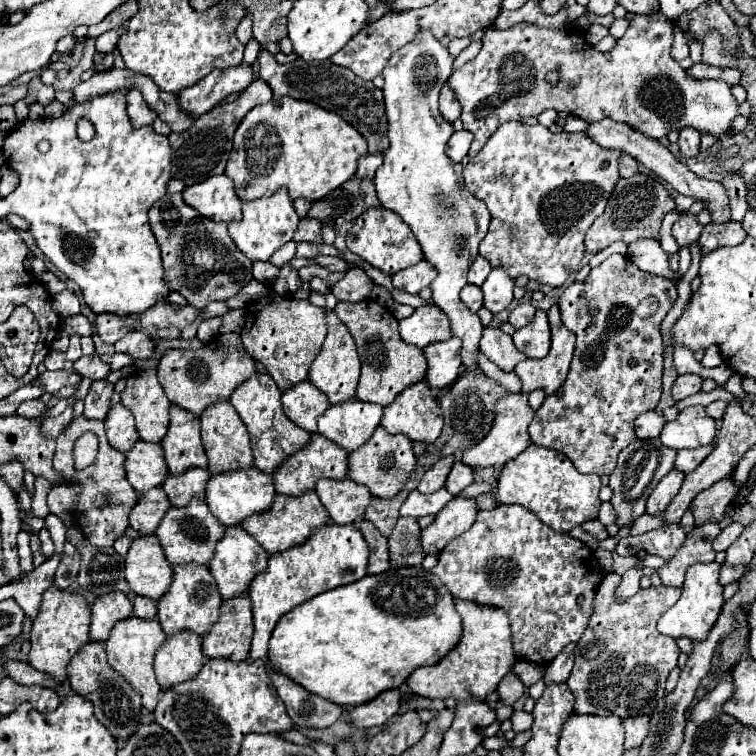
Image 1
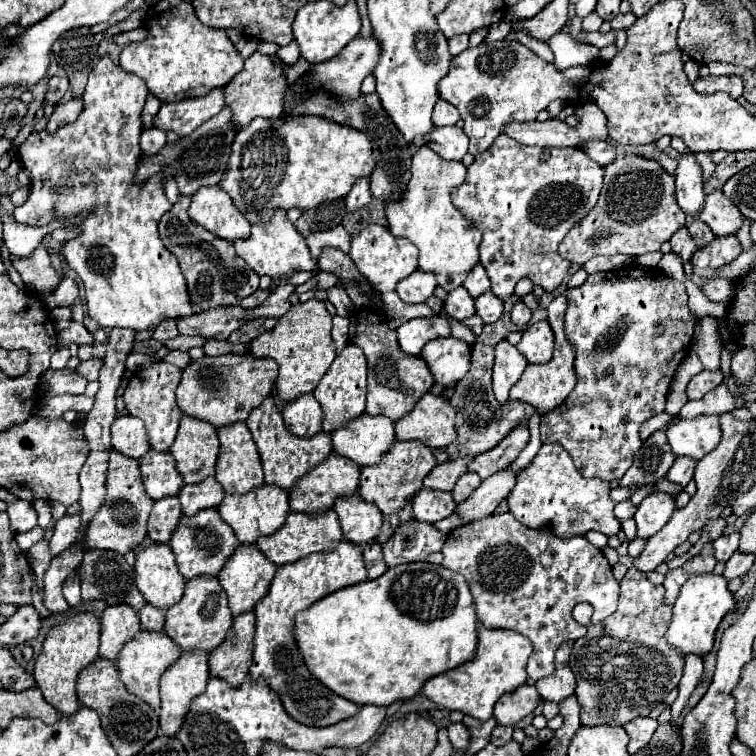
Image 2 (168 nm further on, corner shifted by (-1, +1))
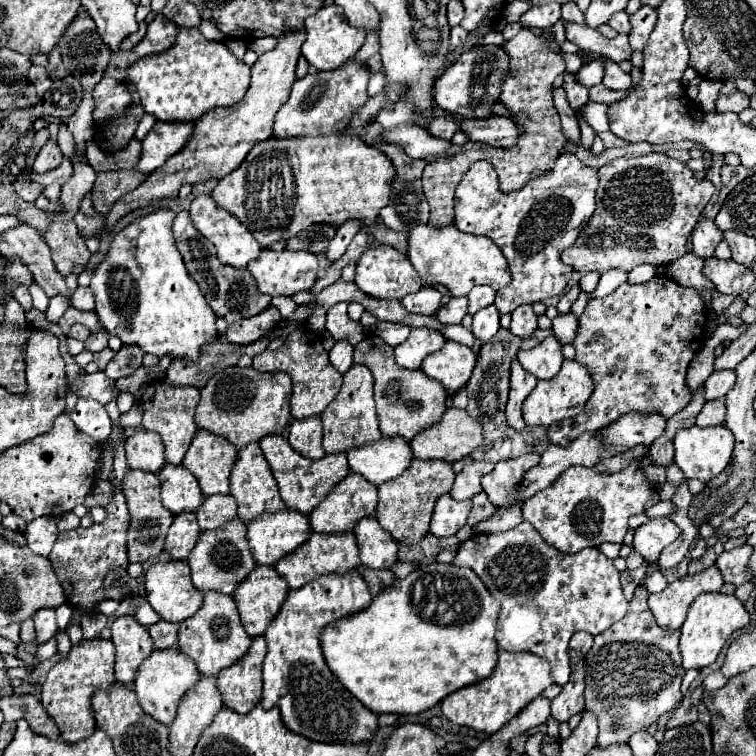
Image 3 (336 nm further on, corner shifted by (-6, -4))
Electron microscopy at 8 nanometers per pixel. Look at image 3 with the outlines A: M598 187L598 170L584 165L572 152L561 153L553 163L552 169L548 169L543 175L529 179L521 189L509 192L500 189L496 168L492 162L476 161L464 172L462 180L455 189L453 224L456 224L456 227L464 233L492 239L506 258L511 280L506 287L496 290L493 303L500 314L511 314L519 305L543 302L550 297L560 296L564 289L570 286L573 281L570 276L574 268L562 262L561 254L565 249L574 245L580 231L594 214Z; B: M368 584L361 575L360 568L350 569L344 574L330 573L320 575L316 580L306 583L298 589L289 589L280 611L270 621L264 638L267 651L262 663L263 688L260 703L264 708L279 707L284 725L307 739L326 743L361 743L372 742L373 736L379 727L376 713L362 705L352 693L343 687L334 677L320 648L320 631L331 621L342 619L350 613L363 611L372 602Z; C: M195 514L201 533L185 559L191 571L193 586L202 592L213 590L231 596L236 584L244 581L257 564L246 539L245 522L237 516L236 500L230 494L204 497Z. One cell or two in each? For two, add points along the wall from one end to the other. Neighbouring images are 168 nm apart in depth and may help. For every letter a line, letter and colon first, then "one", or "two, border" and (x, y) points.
A: one
B: one
C: two, border (236, 516), (215, 528), (201, 530)

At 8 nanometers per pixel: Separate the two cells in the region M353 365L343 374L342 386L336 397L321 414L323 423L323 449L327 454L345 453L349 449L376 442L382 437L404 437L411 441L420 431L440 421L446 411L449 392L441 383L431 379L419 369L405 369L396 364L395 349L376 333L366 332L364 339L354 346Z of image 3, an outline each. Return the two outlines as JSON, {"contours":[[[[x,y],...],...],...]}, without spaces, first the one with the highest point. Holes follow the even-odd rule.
{"contours":[[[[366,332],[364,339],[354,346],[353,362],[366,365],[374,376],[374,399],[380,432],[383,437],[404,437],[411,441],[420,431],[440,421],[446,411],[449,392],[441,383],[419,369],[405,369],[396,364],[395,349],[376,333]]],[[[353,363],[343,374],[342,386],[336,397],[321,414],[323,449],[327,454],[345,453],[349,449],[376,442],[383,437],[379,429],[373,388],[374,376],[366,365]]]]}

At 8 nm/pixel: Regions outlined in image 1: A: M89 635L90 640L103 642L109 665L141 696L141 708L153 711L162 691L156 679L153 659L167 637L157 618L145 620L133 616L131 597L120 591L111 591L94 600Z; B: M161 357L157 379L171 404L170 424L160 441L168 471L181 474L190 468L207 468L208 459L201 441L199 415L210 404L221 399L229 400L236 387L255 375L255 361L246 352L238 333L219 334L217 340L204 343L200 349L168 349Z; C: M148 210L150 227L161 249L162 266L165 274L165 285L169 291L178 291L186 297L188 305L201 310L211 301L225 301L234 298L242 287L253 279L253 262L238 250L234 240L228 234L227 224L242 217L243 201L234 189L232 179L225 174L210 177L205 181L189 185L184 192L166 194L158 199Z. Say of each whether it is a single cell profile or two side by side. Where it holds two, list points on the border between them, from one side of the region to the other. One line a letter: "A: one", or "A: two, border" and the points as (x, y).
A: two, border (132, 616), (118, 621), (109, 631), (108, 637), (103, 642)
B: two, border (171, 404), (181, 406), (198, 416)
C: two, border (181, 193), (182, 199), (203, 216), (227, 223)

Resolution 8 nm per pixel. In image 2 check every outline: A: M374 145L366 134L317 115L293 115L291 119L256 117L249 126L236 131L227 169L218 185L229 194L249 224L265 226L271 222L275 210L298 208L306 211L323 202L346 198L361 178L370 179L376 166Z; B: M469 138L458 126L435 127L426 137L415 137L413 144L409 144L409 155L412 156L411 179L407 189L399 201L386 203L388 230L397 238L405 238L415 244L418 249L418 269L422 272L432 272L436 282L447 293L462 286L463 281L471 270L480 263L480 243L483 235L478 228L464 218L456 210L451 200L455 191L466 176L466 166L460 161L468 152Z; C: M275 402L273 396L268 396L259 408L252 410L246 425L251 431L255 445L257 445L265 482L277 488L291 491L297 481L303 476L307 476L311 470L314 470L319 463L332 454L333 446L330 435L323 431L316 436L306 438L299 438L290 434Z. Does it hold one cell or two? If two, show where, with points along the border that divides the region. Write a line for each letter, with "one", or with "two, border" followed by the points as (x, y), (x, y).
A: one
B: two, border (412, 157), (415, 150), (422, 143), (425, 143), (445, 159), (459, 161)
C: one

